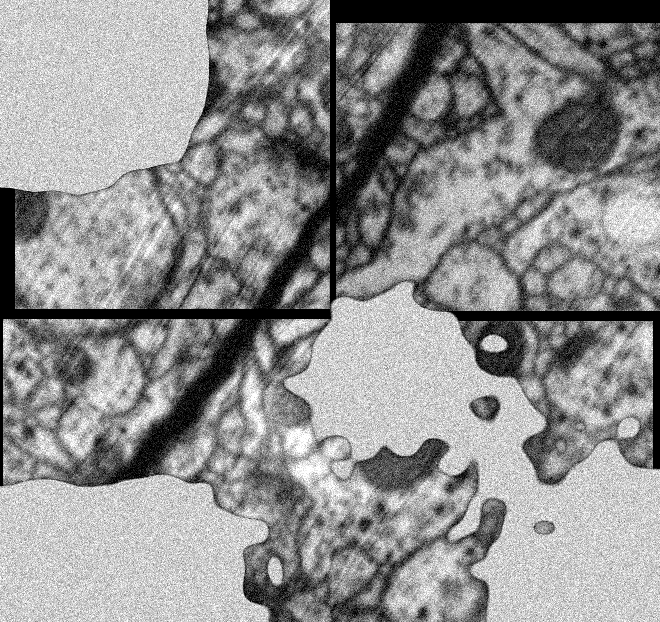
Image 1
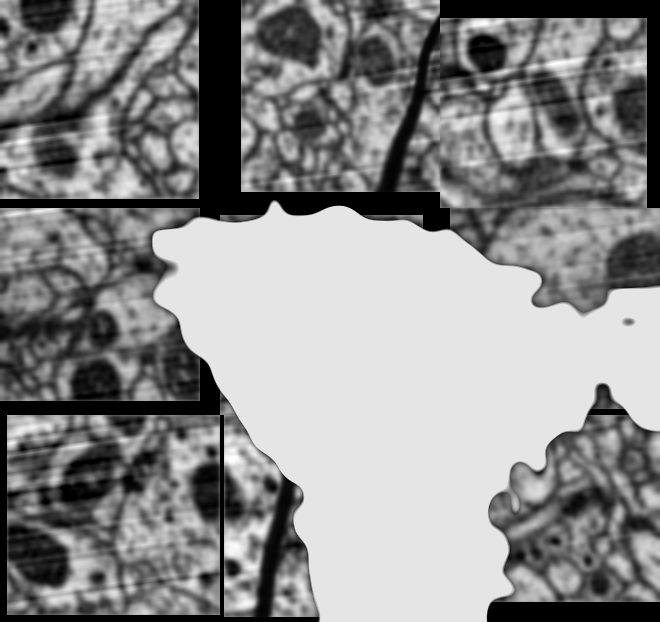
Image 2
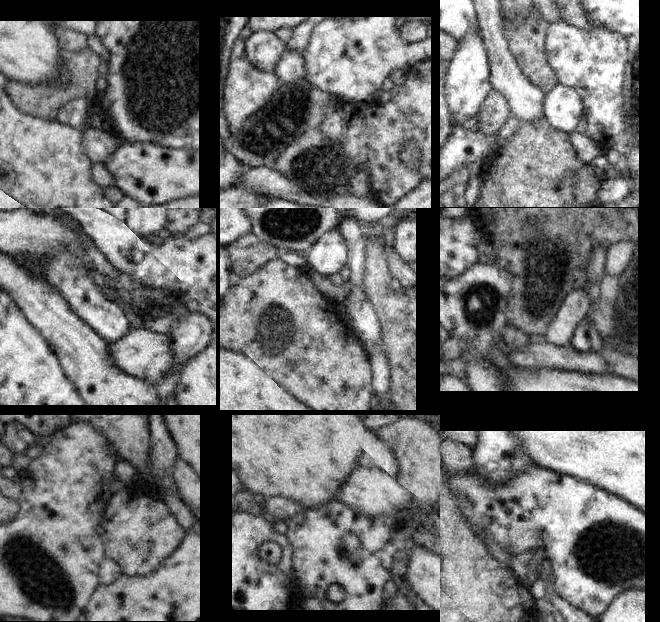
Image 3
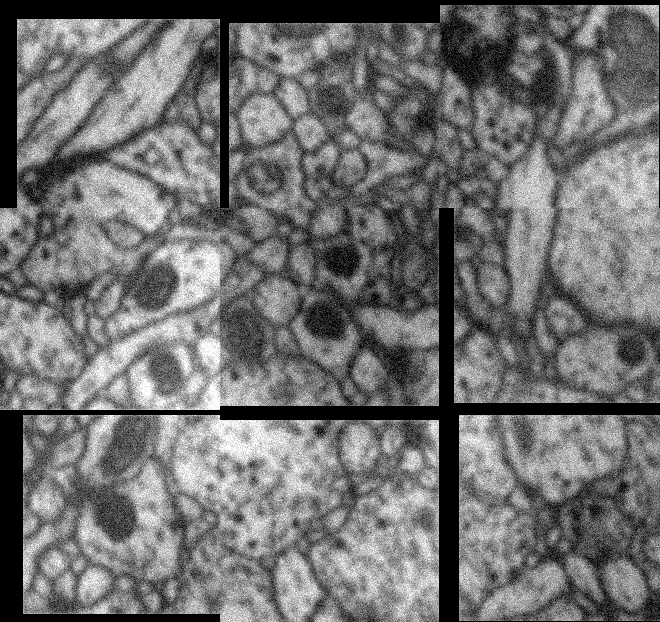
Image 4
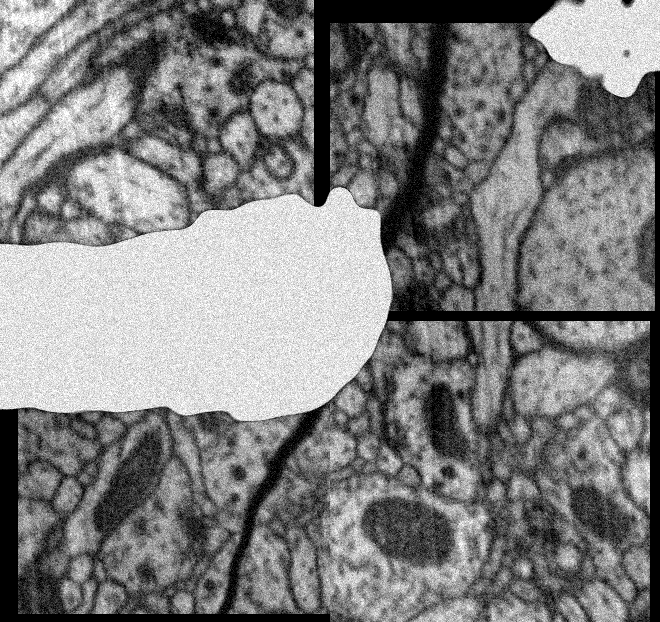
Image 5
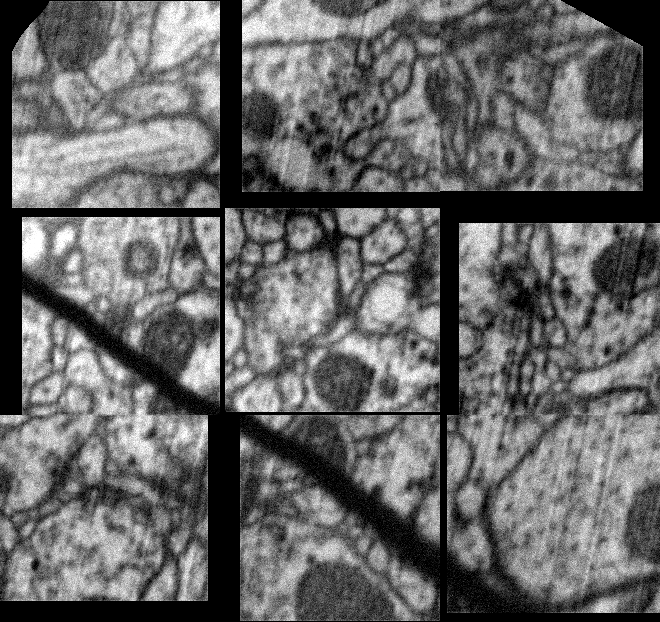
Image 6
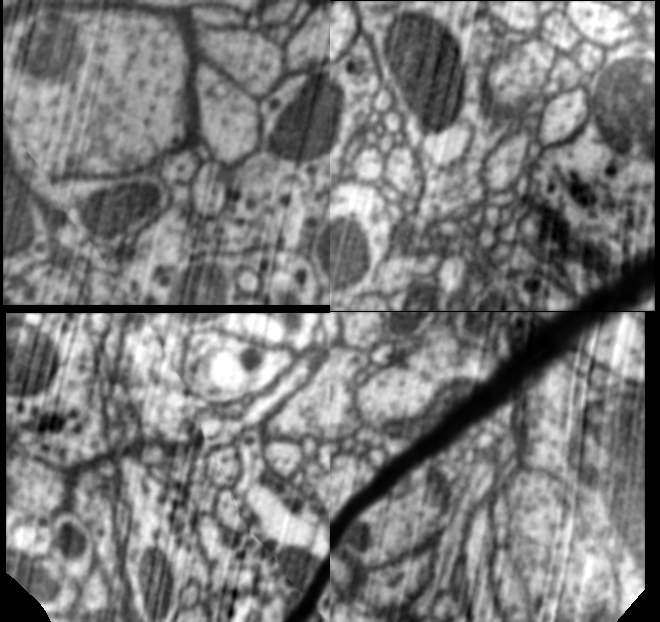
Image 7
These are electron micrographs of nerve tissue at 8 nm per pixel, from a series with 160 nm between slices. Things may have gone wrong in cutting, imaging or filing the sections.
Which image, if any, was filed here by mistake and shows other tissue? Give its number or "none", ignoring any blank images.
3

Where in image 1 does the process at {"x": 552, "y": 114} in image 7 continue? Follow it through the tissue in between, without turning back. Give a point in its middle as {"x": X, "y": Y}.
{"x": 348, "y": 570}

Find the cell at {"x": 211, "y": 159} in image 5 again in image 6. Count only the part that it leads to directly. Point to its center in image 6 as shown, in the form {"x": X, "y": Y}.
{"x": 264, "y": 230}

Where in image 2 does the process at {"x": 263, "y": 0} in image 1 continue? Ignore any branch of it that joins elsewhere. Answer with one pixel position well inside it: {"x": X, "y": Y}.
{"x": 418, "y": 38}

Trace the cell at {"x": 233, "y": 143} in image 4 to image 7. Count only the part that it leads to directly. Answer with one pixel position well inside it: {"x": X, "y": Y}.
{"x": 285, "y": 456}

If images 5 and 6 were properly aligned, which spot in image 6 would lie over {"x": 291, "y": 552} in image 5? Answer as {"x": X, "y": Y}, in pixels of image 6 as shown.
{"x": 153, "y": 556}

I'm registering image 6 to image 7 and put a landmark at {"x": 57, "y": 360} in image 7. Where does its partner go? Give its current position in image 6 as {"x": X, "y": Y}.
{"x": 594, "y": 288}

